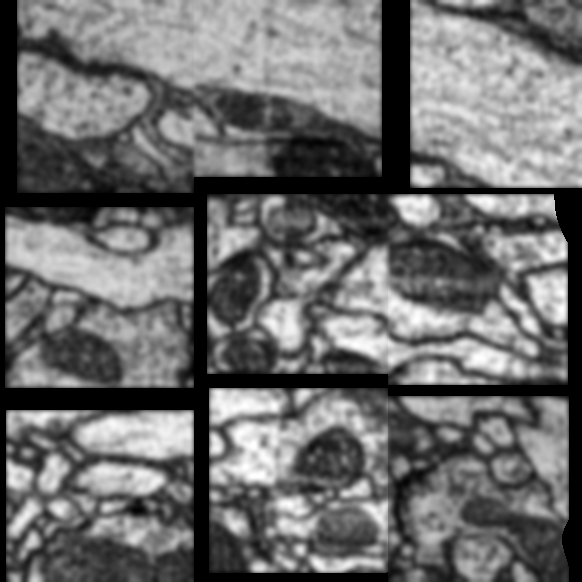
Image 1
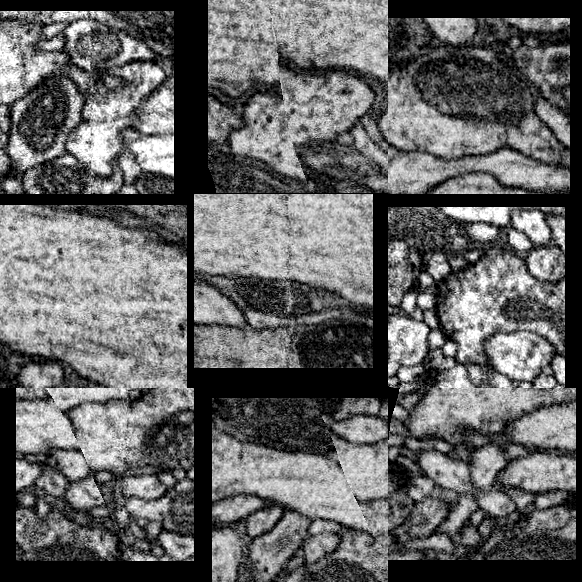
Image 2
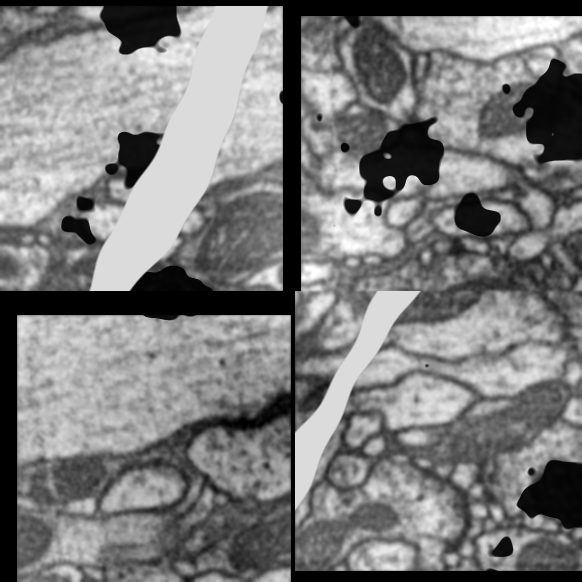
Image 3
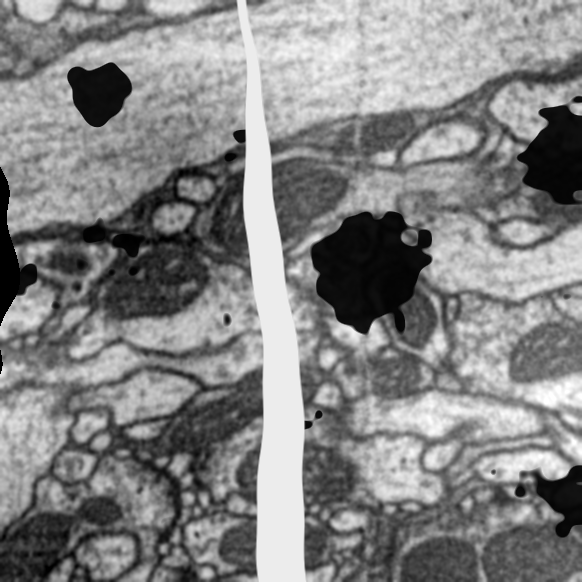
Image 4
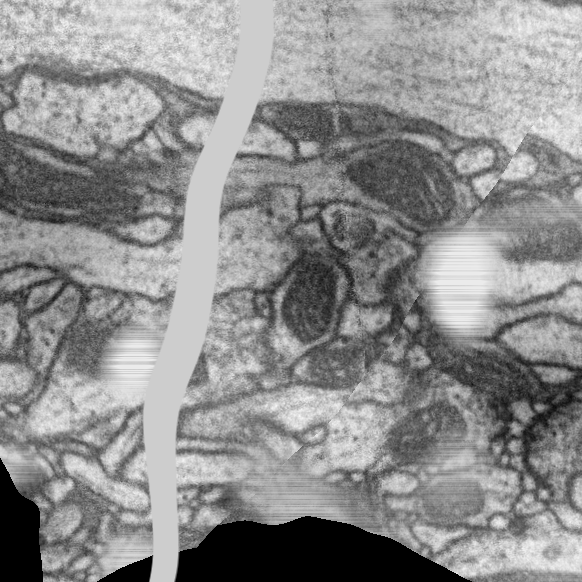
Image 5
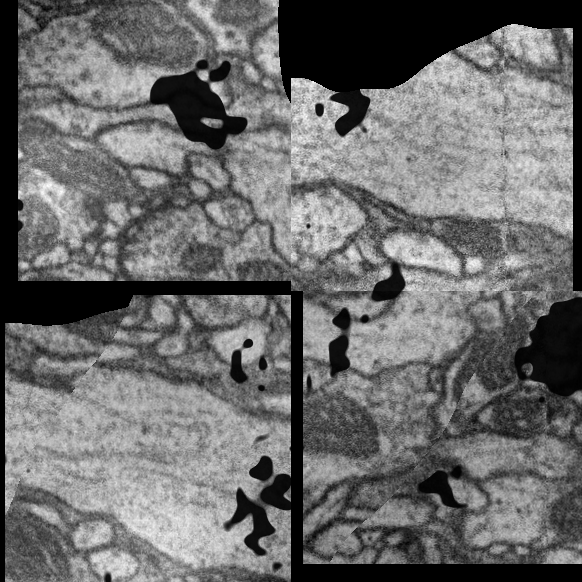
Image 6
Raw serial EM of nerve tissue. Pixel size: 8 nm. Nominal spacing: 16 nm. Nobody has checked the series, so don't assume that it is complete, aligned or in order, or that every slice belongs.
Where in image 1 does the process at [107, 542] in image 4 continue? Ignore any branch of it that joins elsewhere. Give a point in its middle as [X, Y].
[480, 560]

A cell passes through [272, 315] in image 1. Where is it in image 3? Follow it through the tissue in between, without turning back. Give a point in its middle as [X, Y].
[326, 93]

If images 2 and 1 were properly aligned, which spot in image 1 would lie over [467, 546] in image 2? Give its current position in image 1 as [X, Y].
[31, 550]

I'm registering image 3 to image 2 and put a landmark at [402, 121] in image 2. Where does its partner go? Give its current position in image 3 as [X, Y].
[497, 321]

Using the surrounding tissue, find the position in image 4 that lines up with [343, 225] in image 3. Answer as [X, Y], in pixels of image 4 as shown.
[376, 470]

